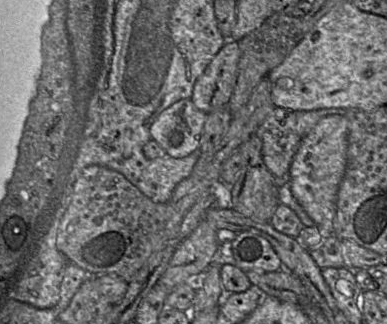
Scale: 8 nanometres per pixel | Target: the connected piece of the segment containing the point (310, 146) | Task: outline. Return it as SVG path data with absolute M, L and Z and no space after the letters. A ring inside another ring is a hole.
M329 115L320 119L302 138L289 170L294 198L316 223L323 239L334 235L334 218L340 184L347 164L349 122L345 116Z

